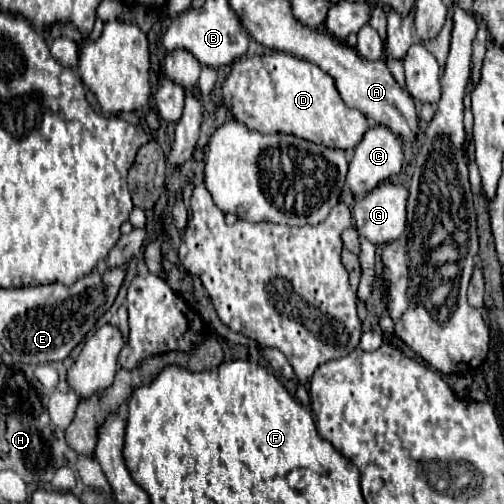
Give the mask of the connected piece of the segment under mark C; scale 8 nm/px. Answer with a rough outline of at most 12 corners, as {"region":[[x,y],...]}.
{"region":[[374,126],[356,146],[346,184],[364,196],[402,168],[402,140]]}

